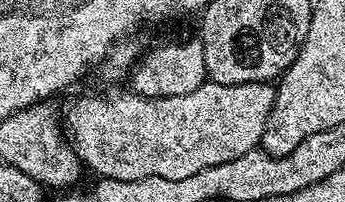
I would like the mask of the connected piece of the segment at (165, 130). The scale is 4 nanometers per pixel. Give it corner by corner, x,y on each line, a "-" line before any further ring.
209,81
202,83
200,89
192,89
192,93
159,99
149,99
134,94
133,90
125,90
110,91
106,96
82,95
67,109
66,115
64,111
68,139
82,160
83,168
87,172
95,171
95,176
104,179
140,181
144,177
192,177
192,173
200,173
200,169
244,157
244,153
255,150
262,142
275,92
270,83
220,85

